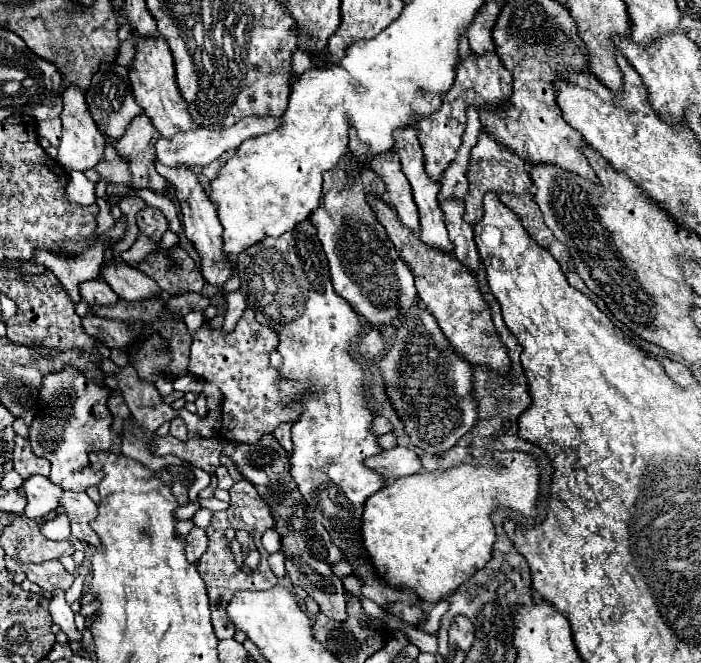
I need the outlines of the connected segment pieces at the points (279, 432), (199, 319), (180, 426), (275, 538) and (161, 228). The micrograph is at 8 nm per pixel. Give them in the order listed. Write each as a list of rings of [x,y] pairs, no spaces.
[[[282,423],[275,428],[275,432],[273,432],[273,436],[281,442],[281,446],[290,453],[293,450],[293,442],[291,438],[291,427],[292,423]]]
[[[193,311],[187,314],[184,318],[184,322],[187,326],[188,331],[192,334],[196,332],[201,325],[204,323],[204,315],[201,311]]]
[[[173,418],[173,420],[171,420],[171,430],[169,430],[169,434],[175,436],[175,438],[179,438],[179,440],[183,440],[183,442],[189,440],[187,426],[185,426],[185,422],[183,422],[181,418]]]
[[[271,528],[263,534],[263,538],[261,538],[261,544],[263,544],[263,548],[269,552],[269,554],[273,554],[273,552],[279,552],[279,534],[277,532],[273,532]]]
[[[145,206],[139,214],[137,214],[137,226],[141,232],[145,232],[151,240],[161,240],[163,232],[169,228],[167,218],[163,216],[163,212],[159,208],[153,206]]]

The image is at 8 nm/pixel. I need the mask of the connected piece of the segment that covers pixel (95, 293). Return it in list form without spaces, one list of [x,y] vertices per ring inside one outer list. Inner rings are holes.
[[[89,280],[81,284],[81,296],[89,306],[113,306],[119,302],[119,296],[103,280]]]

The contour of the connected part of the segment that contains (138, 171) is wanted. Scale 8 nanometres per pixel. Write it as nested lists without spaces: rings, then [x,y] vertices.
[[[141,114],[129,124],[127,132],[119,138],[117,150],[121,156],[131,160],[133,188],[151,188],[155,192],[165,192],[167,180],[155,169],[155,142],[161,138],[149,116]]]

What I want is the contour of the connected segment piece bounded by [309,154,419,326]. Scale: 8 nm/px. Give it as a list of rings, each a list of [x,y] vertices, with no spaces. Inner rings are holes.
[[[349,154],[349,158],[345,162],[341,162],[335,170],[331,172],[325,172],[323,176],[323,196],[321,196],[321,204],[317,210],[311,212],[311,220],[317,228],[317,234],[321,238],[321,244],[323,244],[323,250],[327,254],[327,260],[329,260],[329,272],[331,272],[331,282],[333,282],[333,288],[337,290],[339,296],[343,296],[353,308],[357,314],[361,314],[367,322],[371,322],[373,326],[389,326],[393,324],[393,320],[397,320],[401,314],[399,310],[405,308],[413,308],[419,304],[419,296],[417,296],[417,290],[415,290],[415,284],[413,284],[413,276],[411,276],[411,270],[407,268],[405,262],[401,262],[401,258],[397,256],[395,248],[393,248],[393,242],[389,240],[385,228],[377,222],[371,206],[367,204],[367,198],[369,196],[377,196],[377,198],[385,198],[385,184],[381,178],[377,178],[371,170],[361,170],[361,168],[353,168],[351,166],[353,156]]]

